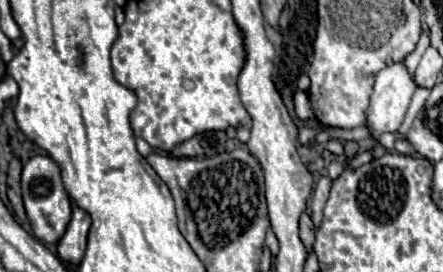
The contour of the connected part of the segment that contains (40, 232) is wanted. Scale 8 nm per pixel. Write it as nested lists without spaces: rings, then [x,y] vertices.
[[[34,156],[24,164],[22,196],[24,196],[24,208],[26,208],[34,236],[44,244],[56,244],[62,238],[62,234],[66,232],[66,226],[70,222],[72,204],[70,204],[70,196],[62,184],[60,168],[52,158]]]

